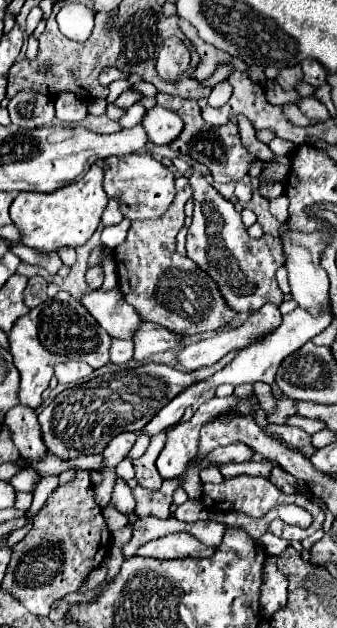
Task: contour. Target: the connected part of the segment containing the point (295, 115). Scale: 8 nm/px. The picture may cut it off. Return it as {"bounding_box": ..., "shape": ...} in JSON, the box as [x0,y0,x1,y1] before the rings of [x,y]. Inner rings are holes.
{"bounding_box":[283,104,319,126],"shape":[[[285,104],[283,110],[285,110],[285,114],[287,114],[287,118],[289,118],[291,122],[297,122],[297,124],[301,124],[301,126],[319,124],[319,120],[311,120],[311,118],[307,118],[305,114],[301,114],[301,110],[299,110],[297,104]]]}

